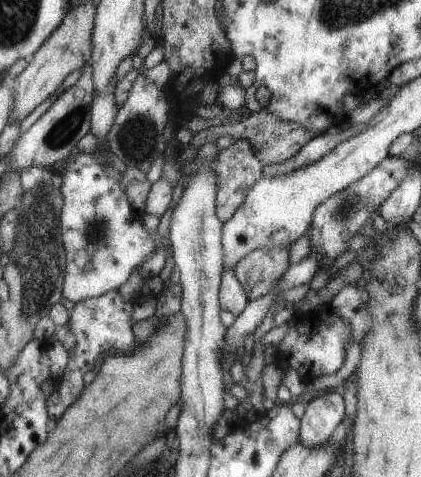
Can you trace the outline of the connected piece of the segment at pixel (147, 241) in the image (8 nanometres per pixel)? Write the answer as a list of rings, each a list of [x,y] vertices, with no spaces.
[[[74,149],[52,167],[59,176],[62,195],[58,216],[65,256],[62,298],[72,303],[116,290],[155,250],[154,238],[141,224],[141,218],[139,223],[135,221],[137,216],[133,214],[137,212],[127,201],[126,188],[107,176],[105,165],[94,153]]]

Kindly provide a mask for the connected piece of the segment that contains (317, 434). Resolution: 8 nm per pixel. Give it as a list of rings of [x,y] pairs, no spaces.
[[[337,392],[319,394],[305,406],[300,419],[298,442],[305,446],[319,446],[336,436],[344,417],[345,402]]]

